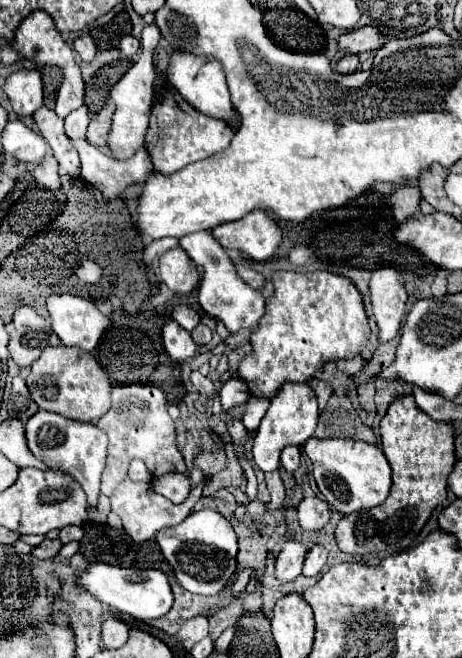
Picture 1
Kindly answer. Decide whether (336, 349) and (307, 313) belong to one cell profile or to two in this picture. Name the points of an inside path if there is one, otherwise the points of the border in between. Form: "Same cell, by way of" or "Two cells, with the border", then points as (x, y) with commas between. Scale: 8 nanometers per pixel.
Same cell, by way of (317, 334)

